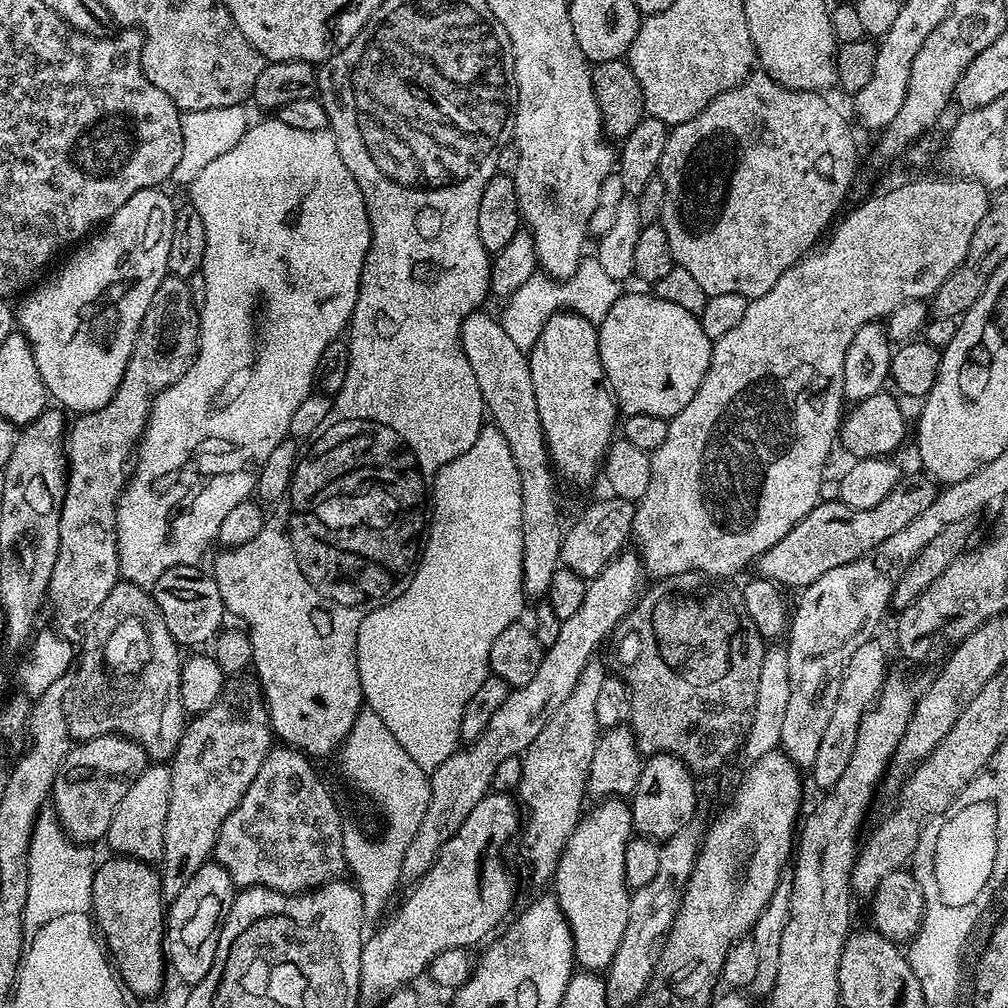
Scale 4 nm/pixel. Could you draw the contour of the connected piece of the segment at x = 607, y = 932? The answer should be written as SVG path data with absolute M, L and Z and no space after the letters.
M604 798L597 804L600 804L597 808L589 807L581 815L560 856L554 877L554 898L572 931L576 964L594 973L608 969L626 931L630 914L626 846L634 835L632 810L623 799Z

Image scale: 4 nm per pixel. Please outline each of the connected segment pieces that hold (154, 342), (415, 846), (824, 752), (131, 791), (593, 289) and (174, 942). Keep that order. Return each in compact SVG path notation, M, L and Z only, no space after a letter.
M167 275L164 281L158 286L158 290L154 290L154 298L150 302L150 306L146 310L146 318L142 318L142 326L136 335L134 342L134 350L130 354L130 362L126 366L126 374L122 374L122 382L118 386L116 396L110 398L110 402L106 402L106 406L102 406L93 412L86 412L75 417L76 420L71 421L70 427L66 432L66 451L68 453L68 486L64 490L64 502L60 511L60 525L58 526L58 538L60 545L58 546L58 562L54 562L54 574L50 578L50 586L46 597L47 603L52 604L52 612L56 615L56 620L61 624L59 627L76 628L79 624L87 625L89 621L95 617L96 612L102 606L102 602L106 602L106 598L110 598L110 590L114 590L114 586L121 579L120 575L120 558L118 556L118 538L116 537L116 508L120 505L120 496L125 488L128 487L130 479L130 461L133 459L134 453L139 445L140 437L144 435L144 427L148 424L148 415L152 412L152 402L158 393L166 390L174 382L178 382L178 378L182 378L186 374L186 370L190 370L190 366L196 361L196 354L200 350L200 317L194 298L190 298L190 286L187 279L183 276Z
M621 551L599 574L588 580L586 598L582 598L582 606L572 615L560 622L558 642L545 648L542 666L538 666L538 674L526 682L526 686L512 688L506 702L498 706L486 730L477 740L461 747L442 766L438 766L430 774L430 802L426 814L418 826L414 838L406 848L402 858L401 879L408 884L416 883L429 872L442 846L461 828L470 811L487 796L492 788L494 770L506 758L520 756L542 734L542 726L570 698L574 686L578 686L578 678L582 678L582 670L597 655L596 647L611 634L617 631L616 623L623 621L632 611L642 589L645 587L646 573L643 563L635 551Z
M873 638L858 646L858 650L854 650L854 655L850 657L850 662L844 668L838 700L834 702L834 714L830 714L830 722L822 733L822 742L818 745L818 754L815 755L810 769L812 780L820 790L832 788L834 782L842 778L842 773L846 770L846 762L850 762L850 754L854 752L858 726L884 689L884 681L890 669L888 669L888 656L878 641L879 639Z
M156 762L144 769L139 778L126 790L126 798L118 806L110 822L106 844L113 848L113 853L124 858L160 862L164 859L164 831L166 814L170 806L171 767Z
M585 258L581 260L576 273L563 282L547 274L530 277L522 286L518 286L518 290L514 290L512 296L507 297L505 304L508 305L505 306L504 313L499 313L498 319L502 330L506 330L506 335L519 348L531 350L542 334L542 326L546 326L546 322L554 313L571 310L599 326L606 318L606 314L610 314L610 306L618 302L621 294L621 281L610 278L602 262L595 258Z
M209 862L186 882L182 894L171 901L166 910L166 960L176 971L176 976L185 986L202 982L214 966L214 954L218 950L218 938L230 906L236 900L237 885L233 884L230 874L221 864Z

